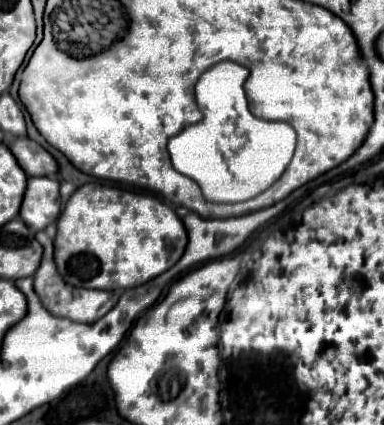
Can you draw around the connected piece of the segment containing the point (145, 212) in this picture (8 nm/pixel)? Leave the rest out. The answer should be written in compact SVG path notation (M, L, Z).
M112 185L78 187L58 215L54 263L62 279L84 289L130 289L170 269L184 253L188 237L172 207L154 195Z

